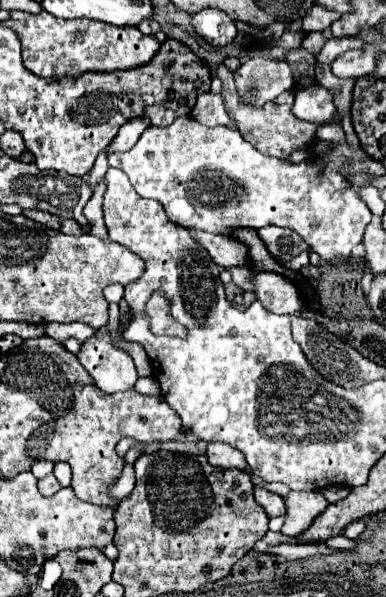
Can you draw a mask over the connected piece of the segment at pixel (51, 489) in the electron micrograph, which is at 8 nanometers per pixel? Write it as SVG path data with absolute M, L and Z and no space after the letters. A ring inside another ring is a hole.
M49 474L49 476L45 476L45 478L39 480L39 492L43 496L53 496L59 490L61 490L61 484L57 482L57 478L53 474Z

